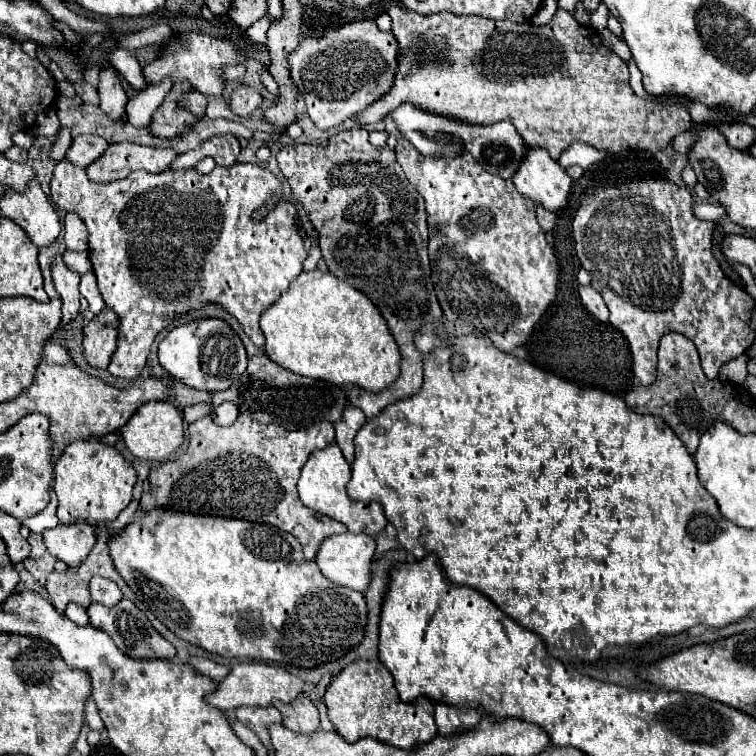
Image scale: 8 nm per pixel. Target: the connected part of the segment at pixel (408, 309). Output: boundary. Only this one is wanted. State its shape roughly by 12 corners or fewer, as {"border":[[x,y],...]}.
{"border":[[364,128],[276,156],[330,274],[366,294],[400,376],[368,420],[422,386],[442,316],[424,198]]}

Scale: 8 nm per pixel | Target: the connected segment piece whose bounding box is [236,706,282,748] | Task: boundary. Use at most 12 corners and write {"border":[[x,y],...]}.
{"border":[[240,706],[236,718],[270,748],[268,726],[282,722],[274,706]]}

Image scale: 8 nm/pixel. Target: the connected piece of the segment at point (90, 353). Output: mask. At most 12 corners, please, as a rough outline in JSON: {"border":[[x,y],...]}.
{"border":[[104,308],[84,326],[82,354],[106,368],[116,348],[118,316]]}

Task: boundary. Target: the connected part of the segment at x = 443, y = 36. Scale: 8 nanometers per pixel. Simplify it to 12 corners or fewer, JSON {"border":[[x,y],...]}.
{"border":[[558,8],[544,26],[388,14],[390,92],[508,120],[556,162],[574,140],[654,154],[684,104],[640,100],[626,62]]}

